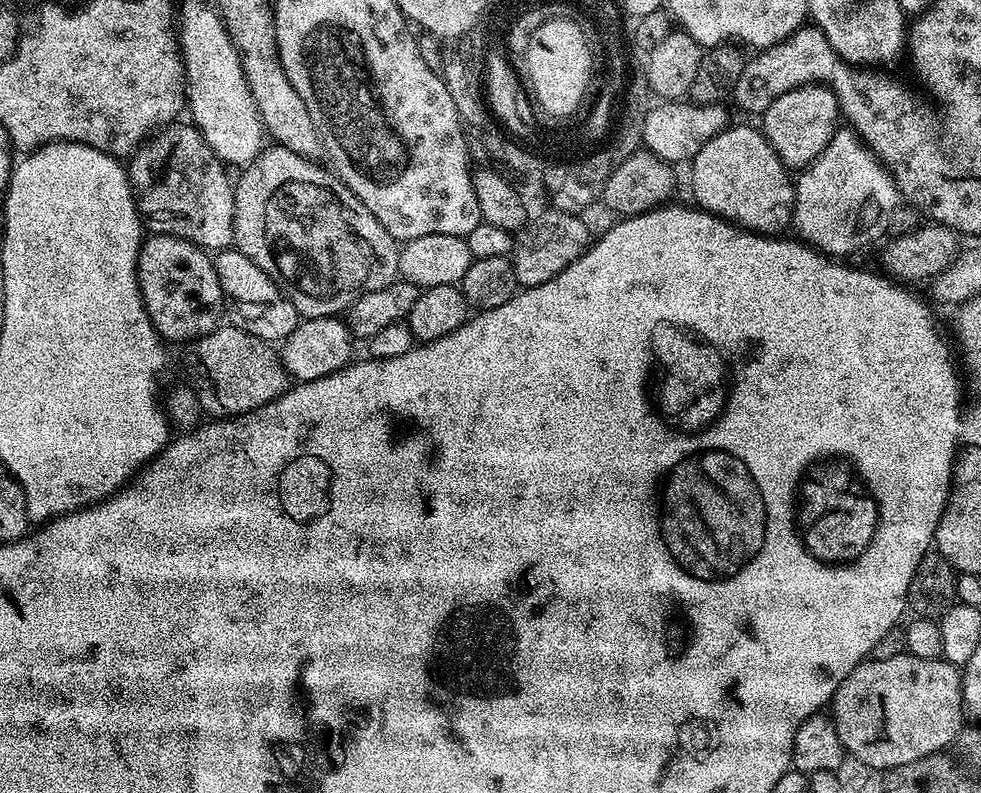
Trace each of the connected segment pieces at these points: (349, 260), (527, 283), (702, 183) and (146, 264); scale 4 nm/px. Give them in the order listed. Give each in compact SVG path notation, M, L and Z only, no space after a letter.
M268 146L234 184L236 209L232 239L235 251L246 254L258 270L265 272L304 318L347 313L362 294L395 284L400 276L398 241L385 230L382 222L378 222L378 218L374 218L374 214L370 214L370 210L366 210L343 180L320 166L317 161L285 148Z
M547 210L541 212L537 220L532 218L527 221L510 253L516 283L521 289L542 286L542 282L550 282L550 278L562 274L562 270L570 266L570 262L577 260L588 249L590 243L589 230L579 215Z
M740 124L729 126L719 132L690 161L692 167L692 196L697 205L705 212L713 212L716 216L730 220L733 224L757 234L780 234L784 227L792 224L794 202L796 201L796 185L789 169L778 158L776 151L770 146L763 131L759 127L747 128Z
M149 235L145 239L143 247L140 248L136 273L140 278L144 305L161 340L165 342L171 342L171 340L195 342L200 337L210 334L221 323L222 313L226 308L224 291L218 282L213 257L205 249L199 248L197 244L192 244L189 240L183 240L177 236Z

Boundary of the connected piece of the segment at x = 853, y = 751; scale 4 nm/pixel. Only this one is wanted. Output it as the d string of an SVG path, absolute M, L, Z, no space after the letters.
M907 654L885 660L863 660L838 686L830 705L830 719L838 730L845 753L867 767L890 768L904 763L915 763L924 757L924 752L949 747L952 732L960 725L964 700L962 672L955 664L941 658L923 660Z

